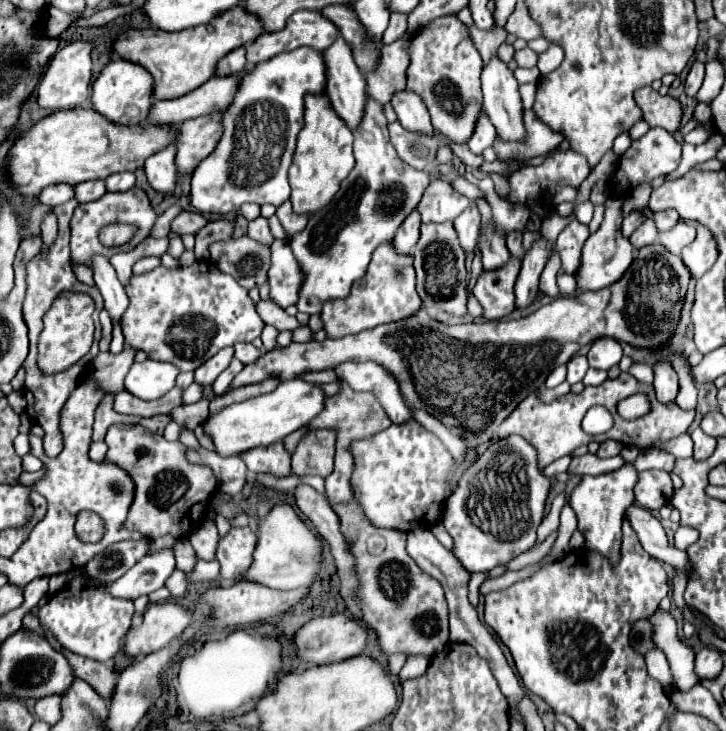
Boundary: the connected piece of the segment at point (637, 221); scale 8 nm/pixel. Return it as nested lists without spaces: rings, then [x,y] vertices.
[[[642,210],[630,212],[630,214],[624,218],[624,222],[622,222],[622,234],[624,234],[624,236],[630,236],[644,220],[646,220],[646,216],[642,214]]]

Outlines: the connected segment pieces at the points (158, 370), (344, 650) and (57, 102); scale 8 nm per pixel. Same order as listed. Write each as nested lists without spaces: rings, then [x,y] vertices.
[[[144,360],[144,362],[134,362],[124,386],[130,394],[142,398],[142,400],[158,400],[166,392],[170,392],[176,384],[178,368],[170,362],[158,362],[158,360]]]
[[[334,614],[328,618],[314,618],[308,620],[302,628],[294,632],[294,642],[296,642],[296,656],[310,664],[310,666],[320,666],[320,664],[332,664],[340,662],[352,656],[358,656],[366,648],[366,630],[350,616],[346,614]]]
[[[72,42],[58,50],[54,58],[48,62],[40,86],[38,86],[38,104],[48,110],[58,110],[58,108],[74,108],[80,106],[88,100],[90,96],[90,78],[92,78],[92,44],[88,42]]]

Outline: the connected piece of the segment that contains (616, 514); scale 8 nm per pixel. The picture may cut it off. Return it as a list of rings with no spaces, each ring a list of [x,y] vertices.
[[[624,464],[622,468],[600,474],[600,476],[584,476],[582,482],[574,488],[570,496],[570,506],[578,514],[578,530],[586,538],[586,548],[594,548],[608,556],[612,562],[620,558],[620,540],[622,540],[622,516],[626,508],[634,502],[632,490],[638,482],[638,472],[632,464]]]

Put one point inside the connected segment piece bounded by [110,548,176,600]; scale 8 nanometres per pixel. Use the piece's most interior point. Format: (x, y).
(152, 571)

